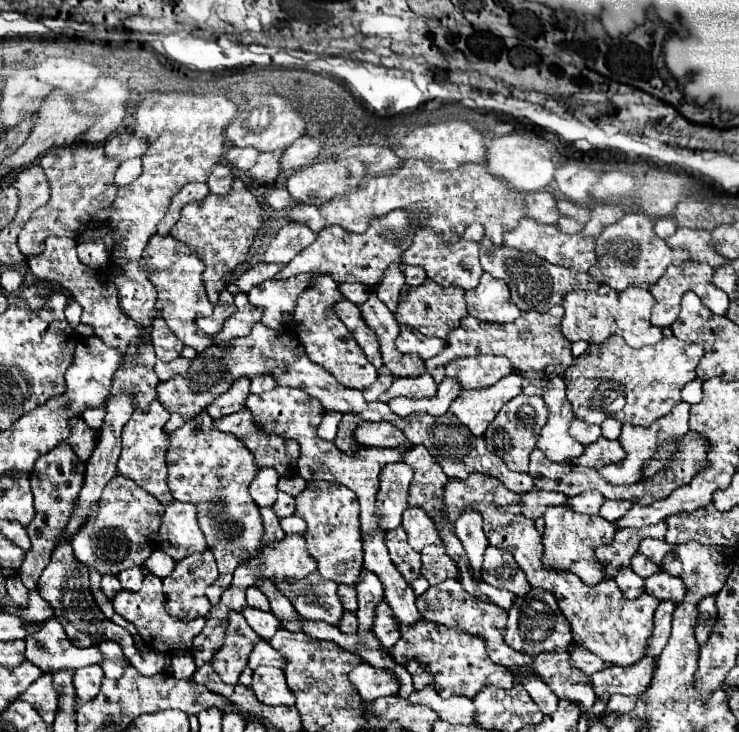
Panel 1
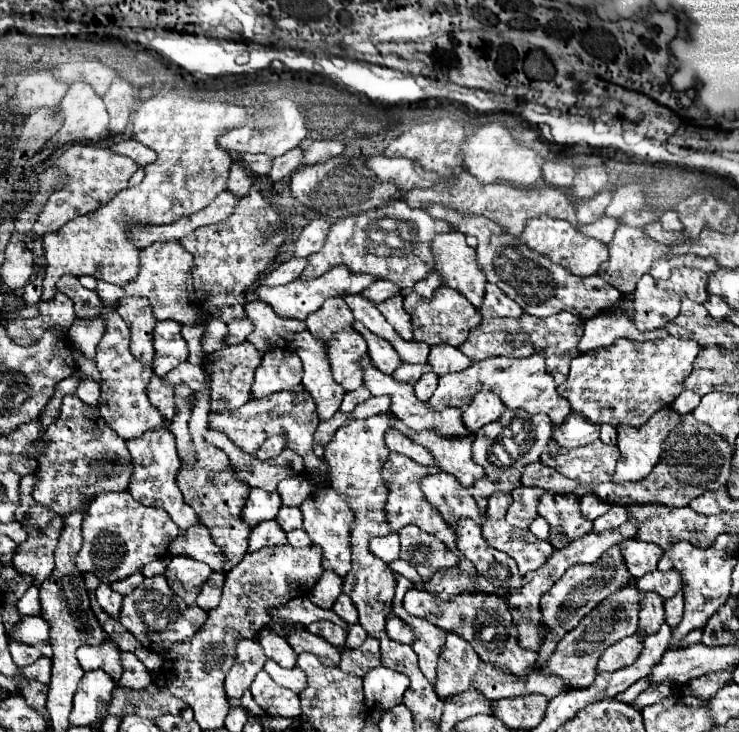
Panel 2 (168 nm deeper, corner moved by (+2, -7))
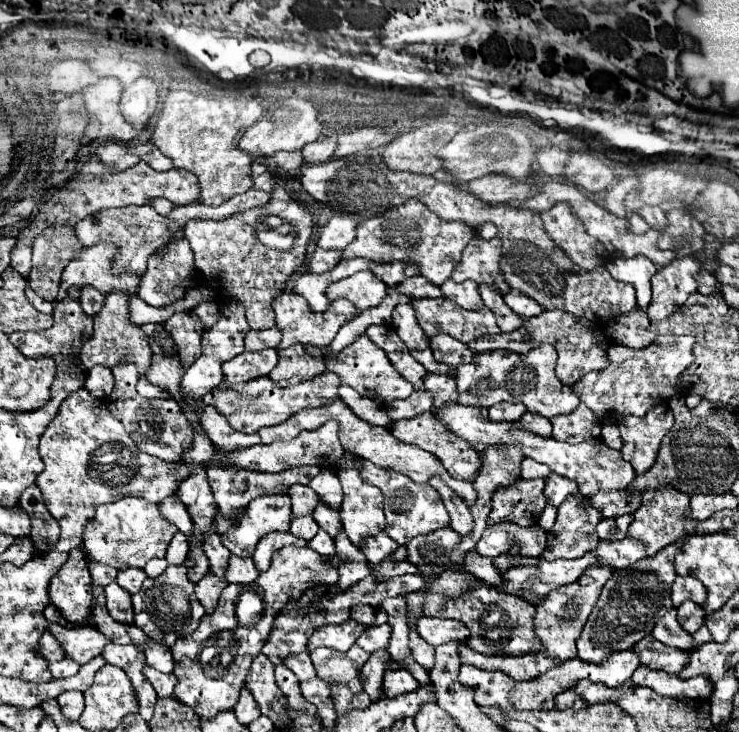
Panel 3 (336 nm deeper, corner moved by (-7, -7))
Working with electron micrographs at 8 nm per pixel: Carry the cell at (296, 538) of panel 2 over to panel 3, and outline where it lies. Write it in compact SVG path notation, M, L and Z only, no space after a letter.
M319 531L307 545L309 545L313 551L317 551L319 555L325 555L325 557L335 555L335 543L333 543L333 539L331 539L329 535L325 535L325 531Z

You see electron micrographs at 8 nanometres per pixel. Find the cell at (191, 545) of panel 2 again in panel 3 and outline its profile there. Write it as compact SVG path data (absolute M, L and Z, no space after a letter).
M231 555L229 559L229 567L225 571L225 581L227 583L253 583L259 577L259 571L255 569L253 559L241 559Z

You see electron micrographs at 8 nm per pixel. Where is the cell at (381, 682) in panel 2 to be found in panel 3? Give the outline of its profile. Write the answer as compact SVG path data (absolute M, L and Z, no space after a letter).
M399 669L399 671L387 671L385 679L383 679L383 689L385 689L385 697L397 697L397 695L405 695L411 693L419 687L419 681L407 671L407 669Z

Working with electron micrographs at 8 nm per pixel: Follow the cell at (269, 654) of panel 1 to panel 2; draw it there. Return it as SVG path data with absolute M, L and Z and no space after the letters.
M266 659L264 663L264 671L282 687L286 689L292 689L296 693L300 693L304 687L306 687L306 679L304 679L304 673L294 667L294 669L284 669L284 667L278 667L272 659Z

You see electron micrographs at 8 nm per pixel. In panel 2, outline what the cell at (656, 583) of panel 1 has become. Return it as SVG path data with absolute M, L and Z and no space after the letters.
M682 591L670 599L664 599L664 615L666 615L666 623L670 627L676 627L676 623L680 623L680 615L682 615L682 607L684 607L684 595Z

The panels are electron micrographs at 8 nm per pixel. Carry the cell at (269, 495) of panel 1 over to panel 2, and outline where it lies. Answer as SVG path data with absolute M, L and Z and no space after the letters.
M250 489L250 497L244 507L244 519L248 519L248 523L252 525L258 525L260 521L266 519L274 519L280 505L282 501L276 491L268 493L264 489Z

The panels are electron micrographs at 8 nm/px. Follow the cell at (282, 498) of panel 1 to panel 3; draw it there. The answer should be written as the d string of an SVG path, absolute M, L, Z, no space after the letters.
M307 515L307 517L295 517L295 519L291 521L291 529L289 529L289 531L291 531L295 537L301 537L301 539L309 541L309 539L315 537L315 533L319 531L319 527L317 527L317 523L313 521L313 517Z

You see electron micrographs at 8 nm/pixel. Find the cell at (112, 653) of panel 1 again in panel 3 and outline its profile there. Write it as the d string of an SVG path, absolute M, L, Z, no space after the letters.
M147 665L145 667L145 677L151 681L151 685L153 685L153 689L157 691L159 697L165 697L165 699L173 697L173 687L177 683L177 677L173 673L167 675L167 673L161 673L161 671Z

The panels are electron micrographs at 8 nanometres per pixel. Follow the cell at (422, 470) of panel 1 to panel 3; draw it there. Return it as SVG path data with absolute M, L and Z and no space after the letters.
M369 461L361 463L359 473L361 473L361 479L365 479L367 483L373 483L375 487L379 487L383 491L383 495L385 495L383 511L385 511L385 517L387 517L385 533L393 541L397 541L399 545L407 545L417 535L425 535L425 533L431 533L435 529L449 525L449 513L445 511L441 497L437 495L437 491L433 491L433 487L415 483L407 475L401 475L397 471L375 467Z

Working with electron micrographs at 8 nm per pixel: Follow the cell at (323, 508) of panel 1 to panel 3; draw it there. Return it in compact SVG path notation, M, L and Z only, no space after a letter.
M319 503L317 509L313 511L313 519L315 519L317 525L319 525L323 531L327 531L331 537L335 537L335 535L339 533L339 529L341 529L339 511L333 511L333 509L329 509L329 507L323 505L323 503Z

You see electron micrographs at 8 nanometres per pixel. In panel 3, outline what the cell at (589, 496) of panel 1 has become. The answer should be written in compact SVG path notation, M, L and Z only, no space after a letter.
M599 491L591 497L593 507L597 507L603 517L619 517L625 513L635 513L641 507L641 493L635 491L633 495L627 491Z

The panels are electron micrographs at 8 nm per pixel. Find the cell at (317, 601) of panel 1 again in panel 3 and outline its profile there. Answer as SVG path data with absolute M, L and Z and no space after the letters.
M349 619L339 625L324 625L316 629L307 643L308 651L317 647L337 649L341 653L349 651L349 647L357 641L357 637L365 631L365 625Z

